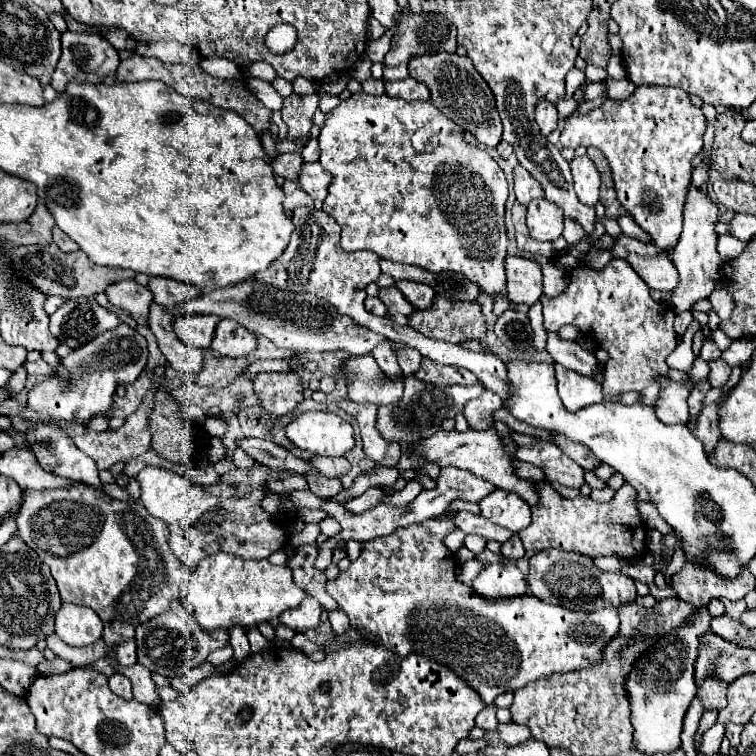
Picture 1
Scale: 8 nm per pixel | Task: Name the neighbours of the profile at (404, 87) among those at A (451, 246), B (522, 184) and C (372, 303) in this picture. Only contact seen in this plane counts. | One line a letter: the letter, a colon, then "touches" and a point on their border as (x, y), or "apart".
A: touches (405, 100)
B: apart
C: apart

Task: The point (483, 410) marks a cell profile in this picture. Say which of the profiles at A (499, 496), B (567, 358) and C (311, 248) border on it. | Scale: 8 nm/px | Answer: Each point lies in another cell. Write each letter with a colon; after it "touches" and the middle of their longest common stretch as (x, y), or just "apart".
A: apart
B: apart
C: touches (496, 393)

